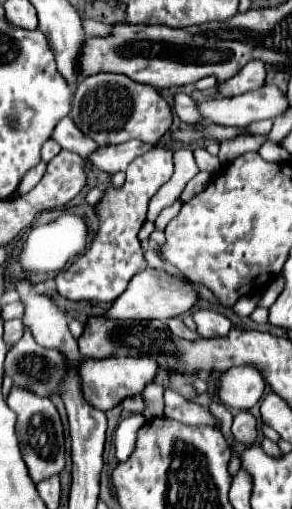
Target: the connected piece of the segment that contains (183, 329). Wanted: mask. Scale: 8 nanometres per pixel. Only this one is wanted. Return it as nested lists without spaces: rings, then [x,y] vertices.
[[[178,317],[168,319],[166,325],[170,327],[170,331],[172,331],[174,335],[178,335],[178,337],[182,337],[182,339],[198,339],[198,333],[196,333],[196,331],[190,331],[190,329],[182,323],[182,319],[178,319]]]

